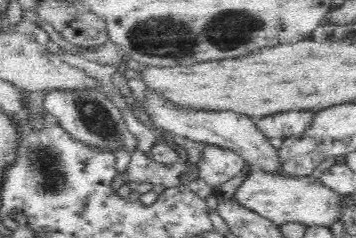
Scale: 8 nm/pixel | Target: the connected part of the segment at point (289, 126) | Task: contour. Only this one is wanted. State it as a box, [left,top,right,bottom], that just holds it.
[256,110,317,140]

